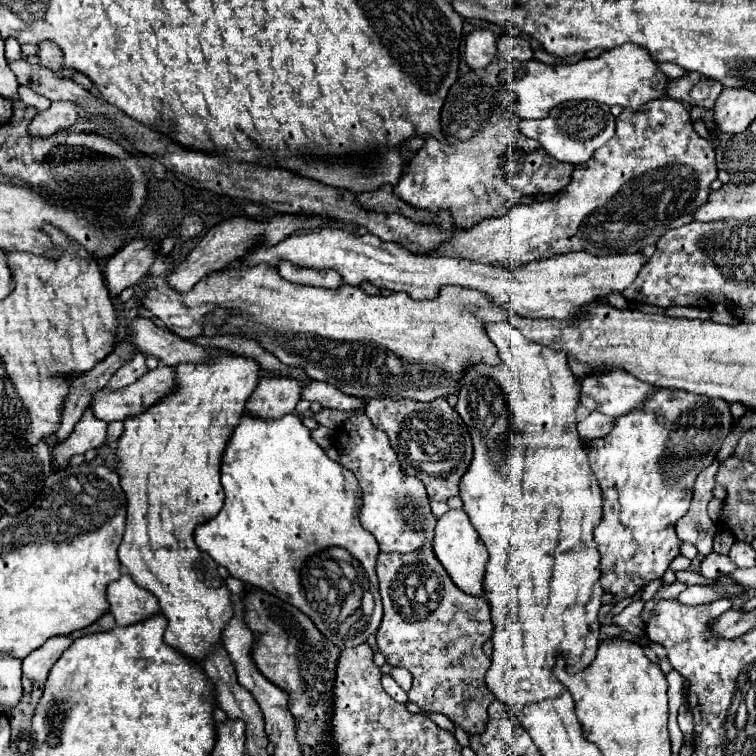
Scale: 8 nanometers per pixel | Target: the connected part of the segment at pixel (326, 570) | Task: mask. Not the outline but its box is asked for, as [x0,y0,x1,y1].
[194,414,382,648]

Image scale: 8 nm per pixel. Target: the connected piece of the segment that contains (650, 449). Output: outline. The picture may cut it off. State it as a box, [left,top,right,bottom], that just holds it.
[584,388,734,602]

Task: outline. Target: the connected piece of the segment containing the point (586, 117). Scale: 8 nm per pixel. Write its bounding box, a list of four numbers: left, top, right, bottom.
[524,100,614,164]

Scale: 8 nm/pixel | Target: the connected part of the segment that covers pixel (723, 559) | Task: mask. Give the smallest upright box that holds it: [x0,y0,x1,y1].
[700,552,736,580]

